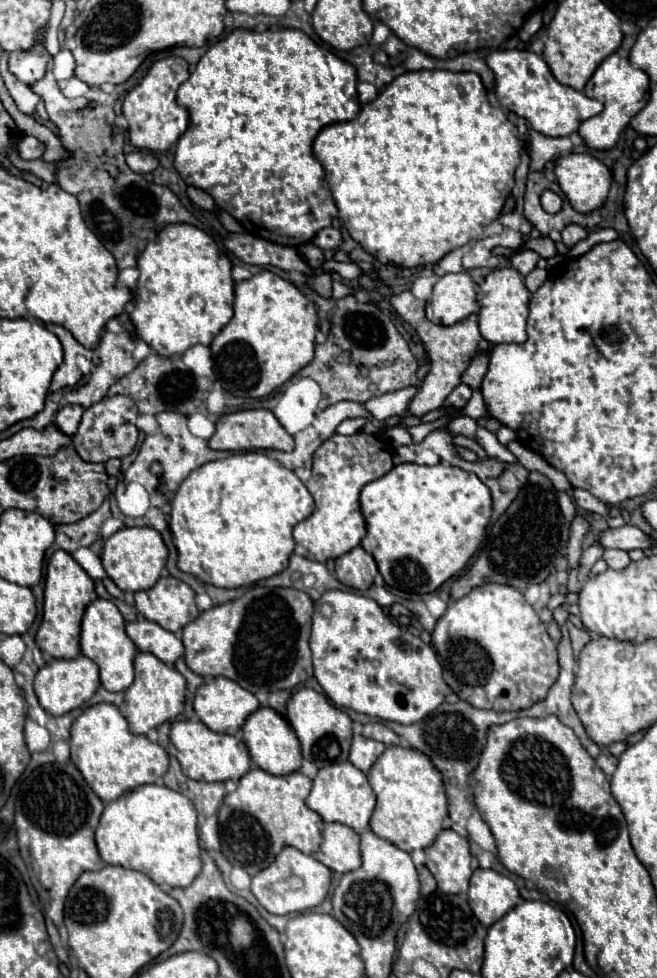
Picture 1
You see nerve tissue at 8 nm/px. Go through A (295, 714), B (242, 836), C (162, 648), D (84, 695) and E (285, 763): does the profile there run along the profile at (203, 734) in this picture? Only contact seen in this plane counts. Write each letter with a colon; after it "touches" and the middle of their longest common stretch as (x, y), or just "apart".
A: apart
B: touches (242, 776)
C: apart
D: apart
E: touches (246, 746)

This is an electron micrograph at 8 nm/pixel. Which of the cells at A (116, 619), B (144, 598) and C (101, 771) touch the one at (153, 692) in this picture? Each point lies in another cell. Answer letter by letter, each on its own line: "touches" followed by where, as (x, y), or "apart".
A: touches (133, 671)
B: apart
C: touches (128, 725)

